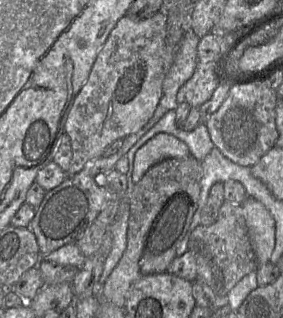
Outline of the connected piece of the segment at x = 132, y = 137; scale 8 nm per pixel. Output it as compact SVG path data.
M188 28L177 48L173 63L165 74L159 103L150 120L137 132L126 136L121 152L116 152L118 157L126 155L132 146L147 133L159 120L170 110L175 110L178 106L177 93L179 89L192 77L196 64L197 45L199 37Z

